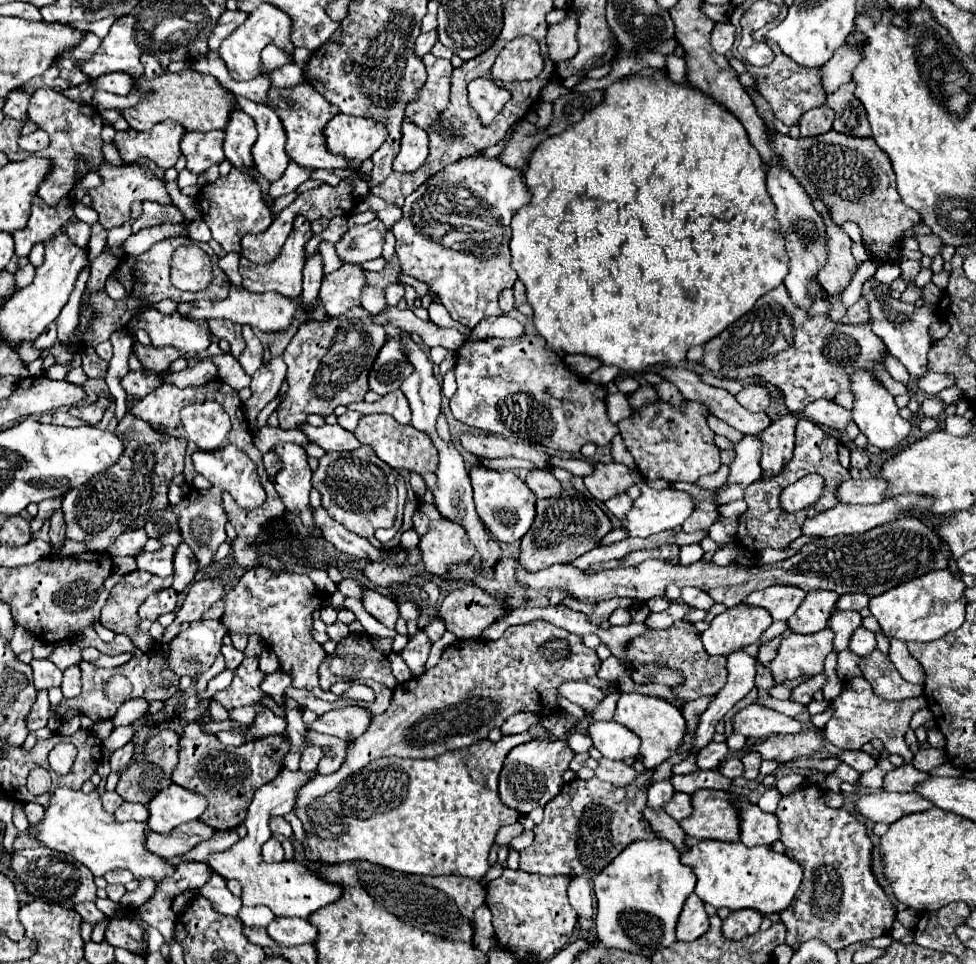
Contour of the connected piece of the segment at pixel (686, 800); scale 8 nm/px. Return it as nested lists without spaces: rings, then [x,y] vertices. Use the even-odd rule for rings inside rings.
[[[674,793],[672,799],[664,805],[664,811],[670,817],[674,817],[676,821],[680,821],[682,817],[688,817],[692,813],[692,809],[690,809],[690,795],[686,795],[686,793]]]

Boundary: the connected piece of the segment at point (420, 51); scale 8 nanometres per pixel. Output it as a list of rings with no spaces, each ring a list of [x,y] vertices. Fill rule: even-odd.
[[[430,31],[430,33],[422,33],[418,39],[416,39],[416,47],[414,47],[414,53],[418,55],[418,57],[424,57],[430,49],[432,49],[432,45],[438,41],[438,37],[436,37],[436,31]]]

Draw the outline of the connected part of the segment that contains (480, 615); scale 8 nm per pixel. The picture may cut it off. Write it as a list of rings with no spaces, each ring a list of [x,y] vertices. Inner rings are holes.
[[[462,585],[450,591],[440,605],[440,617],[446,629],[458,639],[478,639],[482,629],[492,625],[506,611],[504,603],[494,601],[488,593],[480,593],[474,585]]]

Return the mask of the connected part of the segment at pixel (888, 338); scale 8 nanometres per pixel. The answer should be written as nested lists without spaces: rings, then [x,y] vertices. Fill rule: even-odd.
[[[870,277],[864,283],[862,297],[868,301],[872,331],[874,331],[874,335],[878,335],[884,341],[886,349],[906,367],[906,371],[910,373],[912,379],[922,377],[926,373],[924,361],[928,361],[928,349],[934,343],[932,337],[928,335],[928,325],[932,323],[932,317],[936,317],[936,309],[934,309],[934,305],[924,305],[918,309],[910,303],[904,303],[904,301],[892,297],[890,293],[892,293],[890,285],[880,283],[874,277]]]

